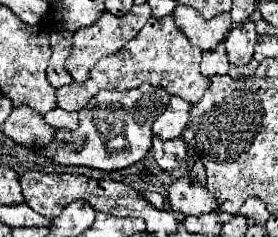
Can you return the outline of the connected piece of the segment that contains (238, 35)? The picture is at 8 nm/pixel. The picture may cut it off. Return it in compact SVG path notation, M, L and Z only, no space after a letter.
M245 21L239 27L235 27L225 39L229 63L247 65L253 59L255 41L257 41L257 33L255 33L255 23L253 21Z

